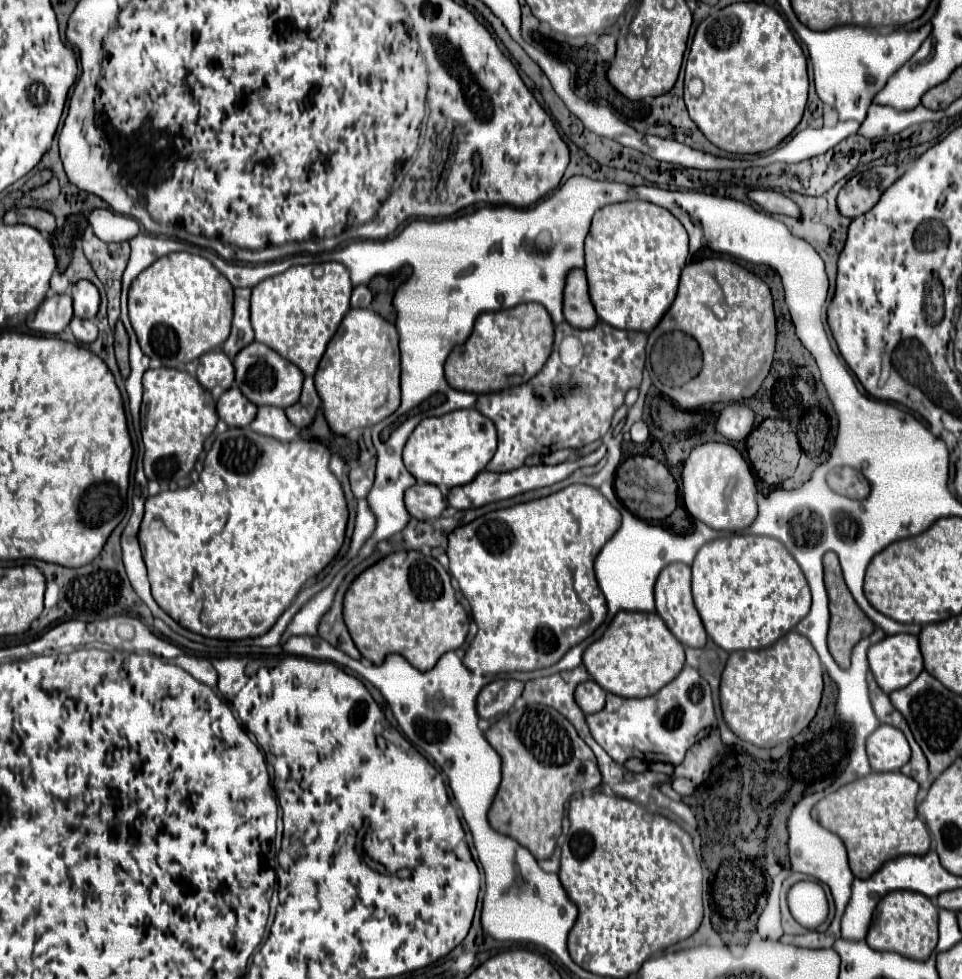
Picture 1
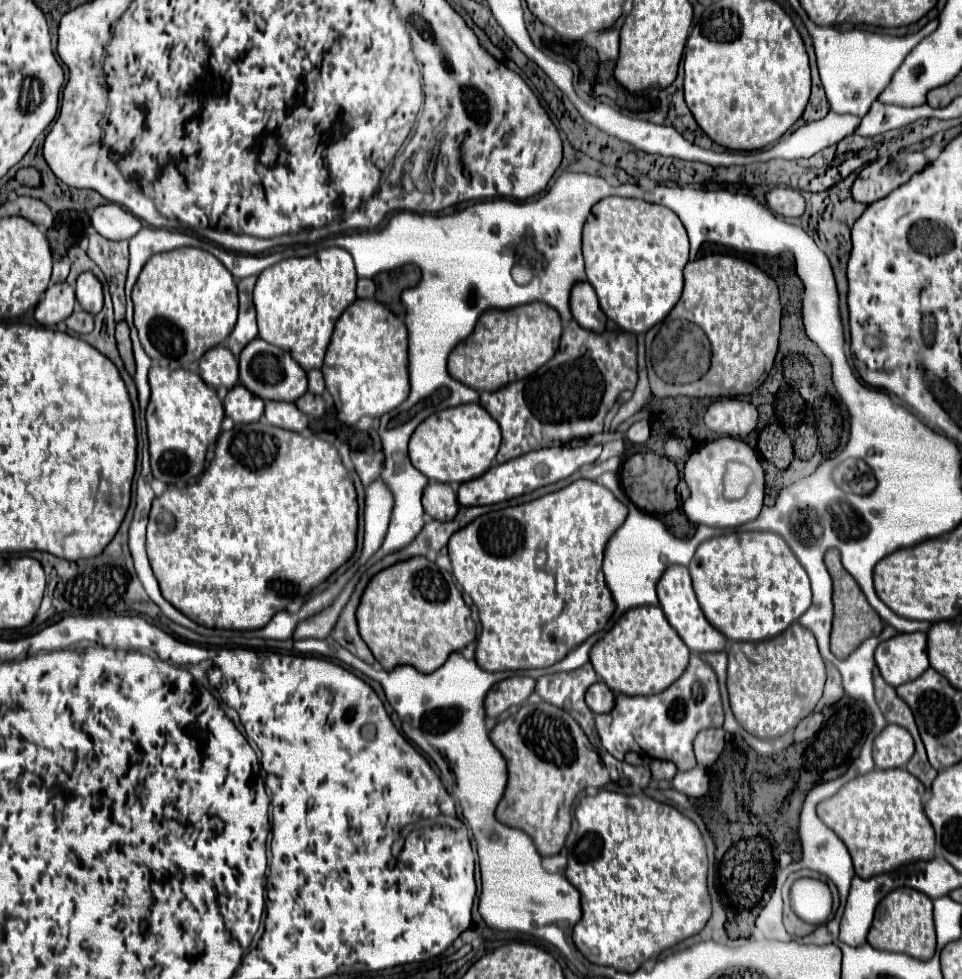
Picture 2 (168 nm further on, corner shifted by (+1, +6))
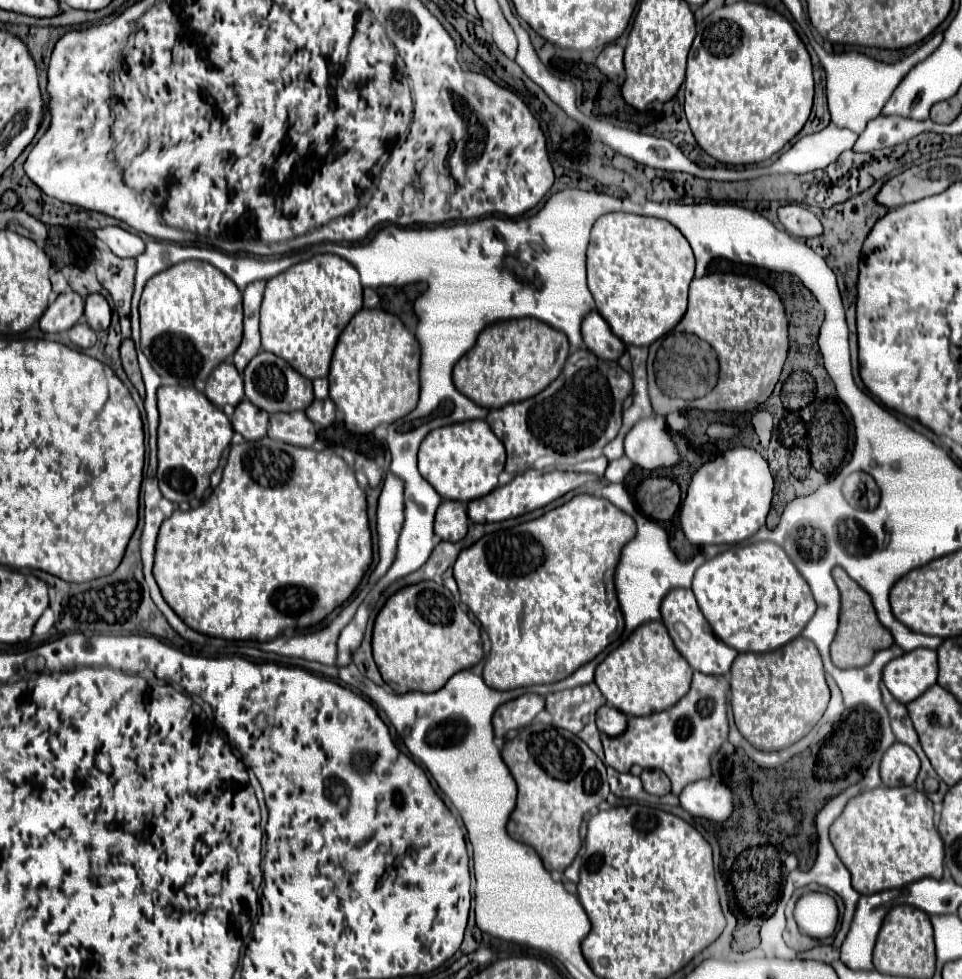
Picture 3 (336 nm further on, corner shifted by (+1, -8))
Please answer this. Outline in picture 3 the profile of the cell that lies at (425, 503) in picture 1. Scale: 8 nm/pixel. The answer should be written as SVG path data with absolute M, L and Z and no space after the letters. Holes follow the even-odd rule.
M444 500L436 512L434 532L440 540L460 542L468 532L468 514L464 504Z

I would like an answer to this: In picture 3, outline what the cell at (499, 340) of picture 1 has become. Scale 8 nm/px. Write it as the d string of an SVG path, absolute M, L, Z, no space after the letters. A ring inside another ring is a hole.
M522 318L496 322L480 332L476 346L464 356L466 360L454 366L454 386L478 406L502 408L542 392L558 378L568 356L570 342L566 334L540 320Z

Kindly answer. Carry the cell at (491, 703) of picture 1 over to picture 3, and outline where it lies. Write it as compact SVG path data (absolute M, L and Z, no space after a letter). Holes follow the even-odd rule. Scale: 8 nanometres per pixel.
M524 694L516 700L502 704L492 718L494 734L498 738L504 738L506 732L528 726L536 718L536 714L544 710L544 706L544 698L538 694Z

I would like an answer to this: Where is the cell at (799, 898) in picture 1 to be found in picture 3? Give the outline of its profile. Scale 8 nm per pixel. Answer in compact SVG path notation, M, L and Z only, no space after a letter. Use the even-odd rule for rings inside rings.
M806 892L798 898L794 908L798 928L816 940L824 940L834 934L838 922L836 900L826 892Z

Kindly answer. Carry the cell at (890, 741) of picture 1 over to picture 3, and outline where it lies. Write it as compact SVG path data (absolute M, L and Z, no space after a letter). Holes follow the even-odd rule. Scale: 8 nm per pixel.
M896 742L884 752L880 764L880 776L884 786L912 786L918 772L920 758L910 746Z

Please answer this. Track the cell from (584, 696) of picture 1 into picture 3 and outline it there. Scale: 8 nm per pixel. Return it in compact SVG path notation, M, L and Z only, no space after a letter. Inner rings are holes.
M602 706L598 710L596 724L598 724L600 732L604 732L608 736L618 736L618 734L622 734L626 730L628 718L626 718L626 714L622 714L620 710L616 710L612 706Z

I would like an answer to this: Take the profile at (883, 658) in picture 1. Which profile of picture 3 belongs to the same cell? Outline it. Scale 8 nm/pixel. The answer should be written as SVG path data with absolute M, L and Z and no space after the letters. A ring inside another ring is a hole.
M916 648L900 658L894 658L884 668L884 684L892 696L908 704L922 696L938 678L938 656L936 650Z

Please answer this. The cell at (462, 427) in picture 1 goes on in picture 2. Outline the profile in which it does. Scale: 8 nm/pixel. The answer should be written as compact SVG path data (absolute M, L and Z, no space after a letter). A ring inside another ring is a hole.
M460 404L428 416L414 430L408 456L429 480L438 482L468 482L482 476L490 466L500 446L500 426L480 404Z

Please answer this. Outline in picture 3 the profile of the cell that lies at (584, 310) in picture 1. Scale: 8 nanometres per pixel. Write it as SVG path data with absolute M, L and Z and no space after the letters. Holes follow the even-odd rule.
M590 312L582 324L582 336L584 336L584 346L598 354L598 358L614 360L624 354L624 342L614 336L606 320L598 312Z

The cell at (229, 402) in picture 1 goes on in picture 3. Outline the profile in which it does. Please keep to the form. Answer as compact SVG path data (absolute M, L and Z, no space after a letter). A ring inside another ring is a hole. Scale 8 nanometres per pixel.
M244 398L236 406L236 412L232 416L232 426L238 434L244 436L244 440L260 440L266 436L268 430L268 412L258 410Z

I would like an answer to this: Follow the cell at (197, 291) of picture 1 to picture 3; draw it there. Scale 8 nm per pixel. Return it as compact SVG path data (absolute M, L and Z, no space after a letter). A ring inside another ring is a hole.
M186 260L146 282L140 298L140 330L140 348L160 374L162 384L194 386L196 380L206 380L220 362L238 350L242 340L242 292L208 262Z

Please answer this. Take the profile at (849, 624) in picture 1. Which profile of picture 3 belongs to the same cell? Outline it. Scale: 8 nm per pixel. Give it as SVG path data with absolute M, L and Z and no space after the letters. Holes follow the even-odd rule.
M834 568L832 572L840 594L842 594L842 610L840 610L840 628L832 642L832 662L838 668L860 668L872 662L874 654L890 648L894 644L894 638L888 628L884 628L876 616L876 610L872 606L872 598L866 590L862 590L842 568Z

